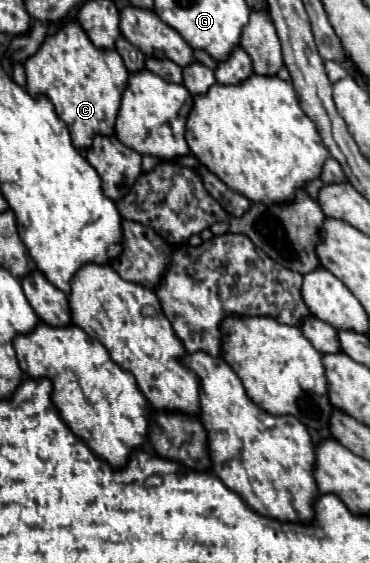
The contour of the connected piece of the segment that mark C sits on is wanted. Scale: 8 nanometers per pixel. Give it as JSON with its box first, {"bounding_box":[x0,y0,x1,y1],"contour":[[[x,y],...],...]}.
{"bounding_box":[24,21,128,149],"contour":[[[78,21],[64,23],[54,35],[46,37],[40,49],[24,61],[28,93],[44,93],[68,125],[76,149],[88,149],[94,135],[114,135],[114,121],[120,107],[128,71],[114,49],[96,47]]]}

